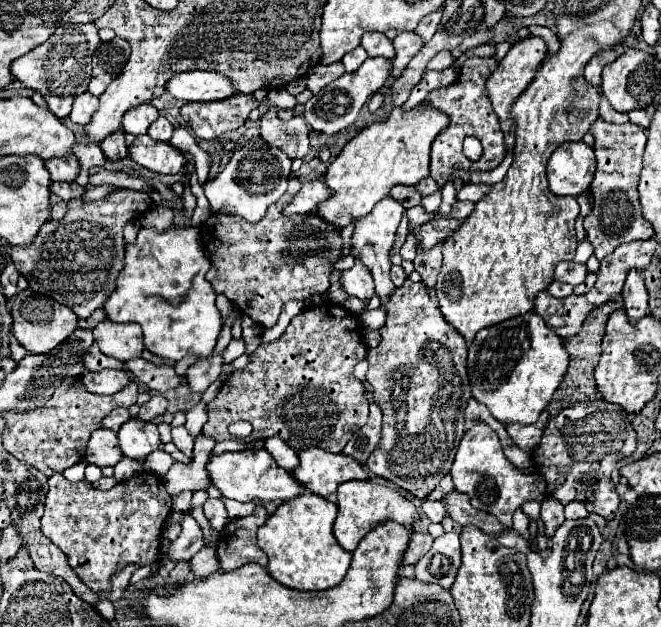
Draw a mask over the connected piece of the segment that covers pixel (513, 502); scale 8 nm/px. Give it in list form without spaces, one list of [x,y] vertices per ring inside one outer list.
[[[478,422],[460,440],[450,476],[454,480],[454,486],[458,492],[468,494],[472,506],[476,510],[484,510],[496,518],[500,518],[502,526],[512,528],[512,514],[516,508],[522,506],[526,500],[538,500],[546,496],[546,486],[540,474],[522,474],[514,464],[510,464],[502,452],[498,434],[486,424]]]

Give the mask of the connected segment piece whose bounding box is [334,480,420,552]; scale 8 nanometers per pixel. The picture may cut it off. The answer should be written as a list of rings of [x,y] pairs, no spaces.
[[[348,480],[338,486],[338,516],[334,522],[334,536],[346,552],[354,552],[358,542],[370,530],[374,530],[376,526],[388,520],[412,528],[420,520],[420,516],[416,506],[406,496],[402,496],[398,490],[388,488],[384,484],[374,484],[370,480]]]

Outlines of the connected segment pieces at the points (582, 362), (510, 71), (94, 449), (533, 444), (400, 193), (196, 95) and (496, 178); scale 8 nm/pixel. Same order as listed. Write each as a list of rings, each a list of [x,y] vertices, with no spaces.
[[[620,296],[616,300],[612,300],[612,302],[606,302],[604,306],[596,306],[588,314],[588,318],[584,320],[584,326],[580,328],[580,334],[572,336],[572,338],[564,338],[564,348],[570,354],[570,366],[568,366],[560,386],[556,388],[552,400],[550,400],[548,408],[546,408],[550,412],[550,416],[556,416],[562,408],[574,404],[576,400],[596,400],[596,382],[594,382],[592,372],[594,372],[594,368],[598,364],[598,358],[600,358],[600,342],[602,342],[602,336],[604,336],[606,320],[618,308],[622,308],[622,298]]]
[[[530,36],[530,38],[524,38],[524,40],[518,40],[512,44],[510,52],[500,60],[498,68],[488,76],[488,82],[486,82],[486,90],[488,90],[488,98],[492,102],[492,108],[500,120],[500,126],[502,126],[502,132],[504,132],[504,142],[506,142],[506,150],[510,150],[514,146],[514,122],[510,118],[510,106],[512,102],[516,102],[516,98],[522,94],[522,90],[532,82],[534,78],[534,72],[536,68],[542,64],[544,56],[546,56],[546,44],[542,38],[536,38],[536,36]]]
[[[98,428],[92,432],[90,442],[88,442],[88,450],[86,450],[86,460],[90,464],[96,464],[100,468],[116,466],[122,460],[122,456],[124,454],[118,446],[116,432],[106,430],[106,428]]]
[[[544,410],[544,412],[540,414],[540,418],[536,420],[536,424],[530,424],[530,426],[508,424],[508,426],[506,426],[506,432],[510,434],[512,442],[514,442],[520,450],[532,452],[532,450],[536,450],[538,444],[540,444],[540,438],[542,438],[542,434],[544,434],[544,426],[548,424],[548,418],[550,418],[550,416],[548,416],[548,412]]]
[[[398,184],[398,186],[394,186],[390,192],[392,192],[392,196],[394,196],[396,200],[400,198],[400,202],[402,202],[404,208],[418,206],[418,204],[420,204],[420,198],[422,198],[416,186],[404,186],[404,184]]]
[[[188,70],[188,72],[174,74],[166,86],[166,92],[172,94],[176,100],[184,100],[184,102],[212,102],[212,100],[224,100],[232,96],[236,90],[230,86],[230,80],[218,72]]]
[[[512,150],[506,154],[506,158],[502,160],[502,164],[500,164],[500,166],[496,166],[494,170],[490,170],[490,172],[468,172],[470,182],[492,186],[492,184],[500,182],[500,178],[504,178],[504,174],[506,174],[506,170],[508,170],[508,166],[510,166],[510,164],[512,164]]]

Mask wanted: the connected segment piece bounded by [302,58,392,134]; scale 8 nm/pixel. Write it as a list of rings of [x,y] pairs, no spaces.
[[[366,58],[366,62],[350,74],[344,74],[340,78],[336,78],[334,82],[330,82],[328,86],[324,86],[318,94],[314,94],[306,104],[304,104],[304,120],[312,126],[312,130],[316,132],[324,132],[324,134],[336,134],[340,130],[344,130],[346,126],[354,124],[354,120],[358,118],[360,108],[364,106],[364,102],[384,86],[386,78],[390,76],[390,60],[386,58]]]

